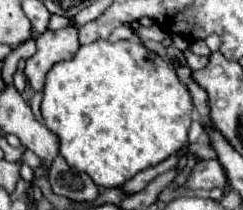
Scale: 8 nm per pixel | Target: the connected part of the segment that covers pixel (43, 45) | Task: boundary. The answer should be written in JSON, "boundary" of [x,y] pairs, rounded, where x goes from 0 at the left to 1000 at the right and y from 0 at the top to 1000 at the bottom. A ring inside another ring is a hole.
{"boundary":[[[247,133],[230,152],[189,143],[148,190],[148,257],[107,286],[99,362],[123,390],[140,438],[181,419],[181,381],[198,333],[255,286],[280,286],[321,238],[321,143],[313,133]]]}

